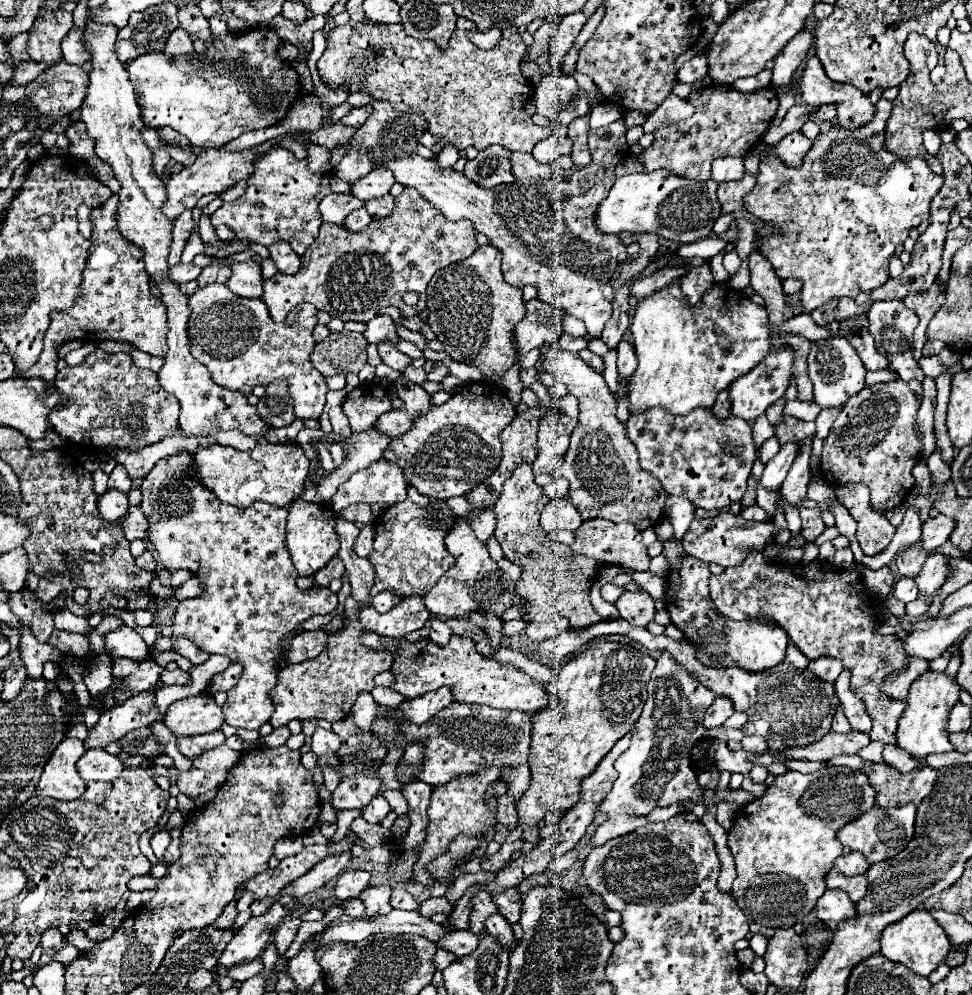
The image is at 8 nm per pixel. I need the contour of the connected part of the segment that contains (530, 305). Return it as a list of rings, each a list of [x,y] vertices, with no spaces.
[[[527,302],[527,314],[515,328],[519,354],[525,356],[531,348],[541,348],[545,342],[557,342],[563,334],[563,308],[553,308],[545,302]]]

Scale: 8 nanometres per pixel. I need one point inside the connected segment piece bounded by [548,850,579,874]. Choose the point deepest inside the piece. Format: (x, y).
(558, 865)

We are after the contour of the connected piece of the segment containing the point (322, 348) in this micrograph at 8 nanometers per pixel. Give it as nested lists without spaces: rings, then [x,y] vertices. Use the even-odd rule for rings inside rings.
[[[359,332],[329,334],[327,340],[315,346],[311,354],[311,362],[325,378],[339,372],[343,374],[359,372],[367,362],[365,346],[367,346],[367,340]]]

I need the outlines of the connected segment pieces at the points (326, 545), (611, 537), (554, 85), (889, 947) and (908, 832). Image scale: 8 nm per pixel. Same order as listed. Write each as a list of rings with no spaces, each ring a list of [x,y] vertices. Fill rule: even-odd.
[[[295,500],[289,506],[287,516],[287,548],[291,552],[293,564],[299,572],[299,576],[313,576],[317,570],[321,570],[331,558],[339,552],[339,540],[337,532],[333,528],[333,510],[325,504],[311,504],[305,500]]]
[[[595,518],[595,520],[585,520],[581,524],[581,528],[575,530],[575,542],[573,542],[573,552],[577,554],[585,554],[587,558],[593,558],[597,560],[599,564],[605,564],[605,562],[621,562],[625,568],[645,568],[649,564],[649,556],[647,556],[647,550],[643,546],[643,540],[641,540],[641,532],[637,532],[637,528],[633,528],[633,524],[629,522],[609,522],[609,520],[603,520],[603,518]],[[633,548],[639,548],[633,550]]]
[[[561,72],[543,76],[543,80],[535,84],[533,100],[539,116],[561,126],[567,126],[573,118],[585,116],[591,110],[587,92],[579,88],[573,76],[563,76]]]
[[[921,908],[907,914],[897,924],[891,924],[889,928],[885,928],[881,936],[881,954],[891,962],[899,962],[907,966],[919,976],[929,976],[939,964],[943,964],[949,950],[951,950],[951,942],[947,934],[937,924],[937,920],[927,910],[921,910]]]
[[[905,804],[901,808],[879,808],[879,806],[873,806],[869,812],[865,812],[865,816],[857,816],[849,824],[845,824],[845,828],[841,828],[841,832],[837,832],[837,838],[841,840],[843,846],[849,846],[851,850],[863,852],[865,858],[871,864],[887,860],[887,858],[893,858],[913,838],[915,810],[917,808],[913,804]]]

